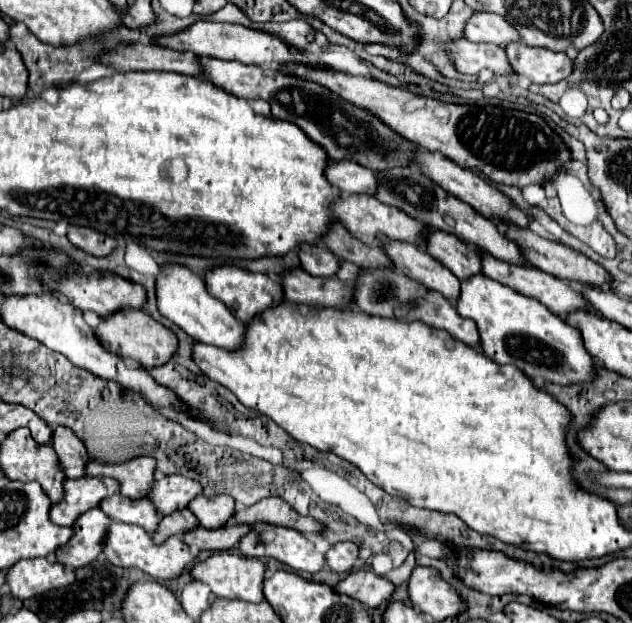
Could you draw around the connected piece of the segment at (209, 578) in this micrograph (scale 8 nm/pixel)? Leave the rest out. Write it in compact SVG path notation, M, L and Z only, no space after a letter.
M218 552L208 556L202 562L196 562L190 568L192 578L204 582L210 586L210 590L218 596L218 598L228 598L228 600L246 600L246 602L262 602L264 594L262 594L262 580L264 580L264 564L256 558L246 558L240 554L232 554L232 552Z

